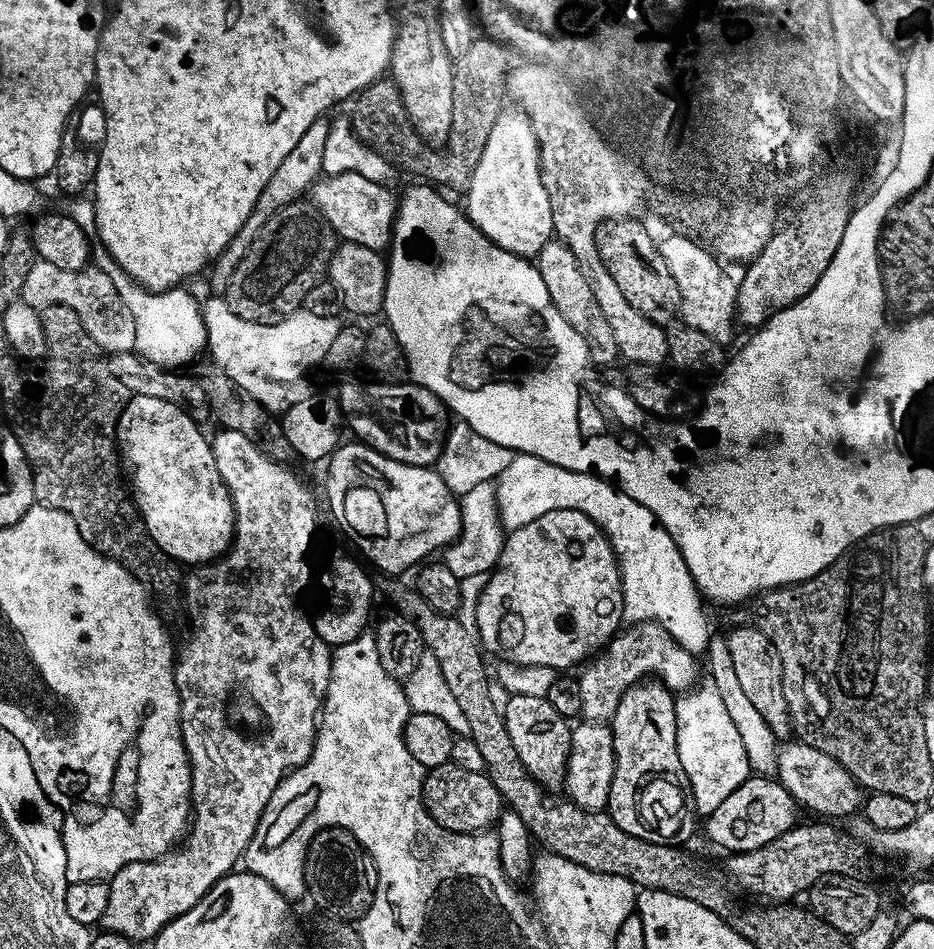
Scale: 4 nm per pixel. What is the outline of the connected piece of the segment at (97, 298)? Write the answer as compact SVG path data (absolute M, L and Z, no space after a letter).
M37 259L26 274L26 282L22 282L20 299L26 302L26 306L34 306L38 310L55 304L70 307L78 314L85 332L97 343L101 353L137 351L134 317L118 296L110 278L95 266L82 270L62 270L59 266L54 266L54 262Z

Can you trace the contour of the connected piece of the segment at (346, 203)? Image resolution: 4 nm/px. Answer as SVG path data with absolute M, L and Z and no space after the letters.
M343 172L341 176L325 175L316 180L310 189L310 200L341 241L380 252L389 247L390 225L398 207L397 197L388 191L385 185L370 182L362 174Z

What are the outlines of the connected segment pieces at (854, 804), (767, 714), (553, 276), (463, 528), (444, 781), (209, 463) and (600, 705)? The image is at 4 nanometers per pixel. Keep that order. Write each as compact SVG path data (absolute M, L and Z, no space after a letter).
M798 740L783 743L777 749L776 776L780 784L797 803L812 810L814 815L828 820L838 820L855 815L863 805L864 792L849 772L828 754Z
M755 626L749 628L736 628L732 633L727 633L731 661L734 662L735 673L738 674L739 685L742 686L743 693L750 698L750 703L762 714L766 726L778 738L788 738L793 735L792 719L788 713L788 703L784 697L784 687L782 686L782 666L778 658L778 650Z
M553 238L546 246L542 246L540 255L535 257L534 263L537 270L542 274L542 282L546 282L546 290L550 290L550 298L554 306L558 306L558 314L582 334L586 346L590 350L592 363L597 366L612 364L615 360L621 359L618 350L618 342L614 342L614 330L610 330L610 322L606 322L606 314L602 314L602 309L598 307L598 301L594 298L594 293L590 291L590 286L586 282L586 277L582 270L578 270L578 258L565 246L563 240Z
M482 482L482 486L474 486L474 490L466 490L466 494L459 497L460 505L460 535L443 549L442 563L450 570L450 574L457 576L460 581L468 582L471 576L483 577L491 573L500 560L500 552L504 549L506 539L505 529L500 526L500 516L496 512L496 486L493 482Z
M451 762L440 764L437 768L427 769L422 795L424 797L424 809L432 815L434 822L438 822L438 826L442 826L451 832L475 834L491 829L500 819L502 801L494 782L488 777L487 771L462 770L462 766Z
M132 396L128 405L122 410L120 421L116 427L116 442L119 455L123 463L132 471L132 484L130 480L130 492L134 497L134 503L139 511L140 518L144 522L144 529L152 535L154 542L161 548L173 561L185 560L188 564L203 565L205 562L212 562L216 557L216 532L220 532L220 487L224 485L222 478L216 480L218 470L214 462L214 454L209 437L203 436L201 425L197 424L192 417L188 416L179 408L174 406L174 402L162 402L162 398L146 398L145 396Z
M634 624L625 627L608 641L603 651L587 665L589 668L584 673L579 673L583 719L588 722L611 721L625 690L633 688L645 678L662 678L662 683L676 694L691 689L698 680L696 660L697 657L673 640L661 624Z

